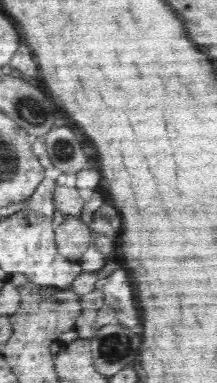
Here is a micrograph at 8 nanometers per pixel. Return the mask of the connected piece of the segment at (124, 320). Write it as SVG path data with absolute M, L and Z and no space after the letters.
M125 270L111 272L111 276L99 280L95 288L105 294L105 304L117 312L121 326L133 328L141 324L139 310L135 304L135 294L133 294L133 288L129 284L129 276Z

